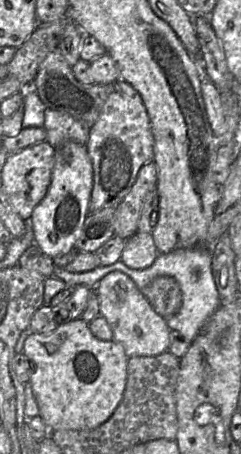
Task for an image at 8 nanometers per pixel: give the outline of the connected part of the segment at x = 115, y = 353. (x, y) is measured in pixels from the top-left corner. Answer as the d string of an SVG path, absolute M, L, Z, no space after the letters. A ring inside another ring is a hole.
M77 318L73 321L70 321L65 324L60 324L57 326L56 329L49 333L40 334L40 333L32 333L29 335L23 345L23 354L31 361L35 363L36 369L33 374L30 375L30 384L32 388L32 392L34 395L34 398L36 400L38 409L39 409L39 416L42 418L43 422L47 426L48 430L50 432L56 431L56 430L92 430L106 422L115 409L120 404L123 394L125 391L126 386L126 379L127 379L127 362L128 357L125 354L123 346L114 341L102 341L97 339L90 331L88 323L83 321L81 318ZM48 343L53 343L57 346L57 350L54 353L49 353L47 351L46 345Z

